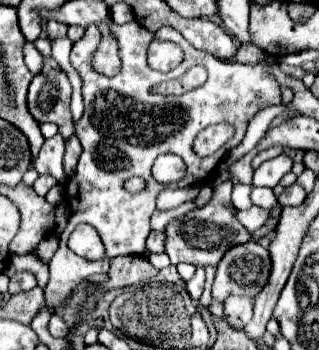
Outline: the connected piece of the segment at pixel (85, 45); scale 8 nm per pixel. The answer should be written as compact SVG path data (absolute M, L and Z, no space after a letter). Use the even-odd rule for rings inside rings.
M128 22L128 24L110 24L110 30L118 42L118 52L122 60L122 68L116 76L108 78L98 74L92 66L94 52L98 50L98 28L86 28L86 34L80 42L72 46L70 64L78 70L82 78L82 96L84 96L84 116L76 122L76 136L82 144L82 156L76 166L76 174L66 184L66 202L70 210L70 220L66 230L60 236L60 246L50 260L50 280L44 288L48 308L54 308L62 298L70 294L82 280L94 274L108 272L108 260L114 256L128 256L128 254L142 254L144 242L150 232L150 216L156 210L156 194L164 188L152 178L152 162L158 154L176 154L186 162L186 176L176 182L176 188L192 186L198 180L204 180L214 174L222 156L240 144L244 138L248 120L262 108L270 104L282 104L280 100L280 84L272 74L272 66L278 64L276 60L260 60L256 64L224 64L216 60L212 54L204 50L196 50L188 40L180 36L174 28L160 28L158 32L146 30L142 24ZM152 40L170 40L184 50L184 60L176 70L170 72L156 72L148 66L146 50ZM202 64L208 70L208 80L182 96L162 96L154 94L152 86L162 80L174 80L184 74L190 66ZM228 122L236 128L232 140L228 140L216 154L212 156L198 156L192 150L192 142L200 130L210 124ZM132 176L140 176L146 180L146 192L142 196L132 196L124 190L124 182ZM78 224L90 224L98 230L104 246L106 246L106 260L86 260L74 254L66 242L72 230Z

